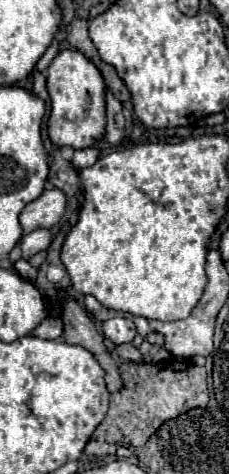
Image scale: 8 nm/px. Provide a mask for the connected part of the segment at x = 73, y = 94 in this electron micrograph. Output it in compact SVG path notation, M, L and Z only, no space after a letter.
M60 50L52 64L48 66L46 82L52 112L48 118L48 138L56 146L72 146L74 150L88 148L104 136L106 116L104 116L104 80L100 70L78 50Z

